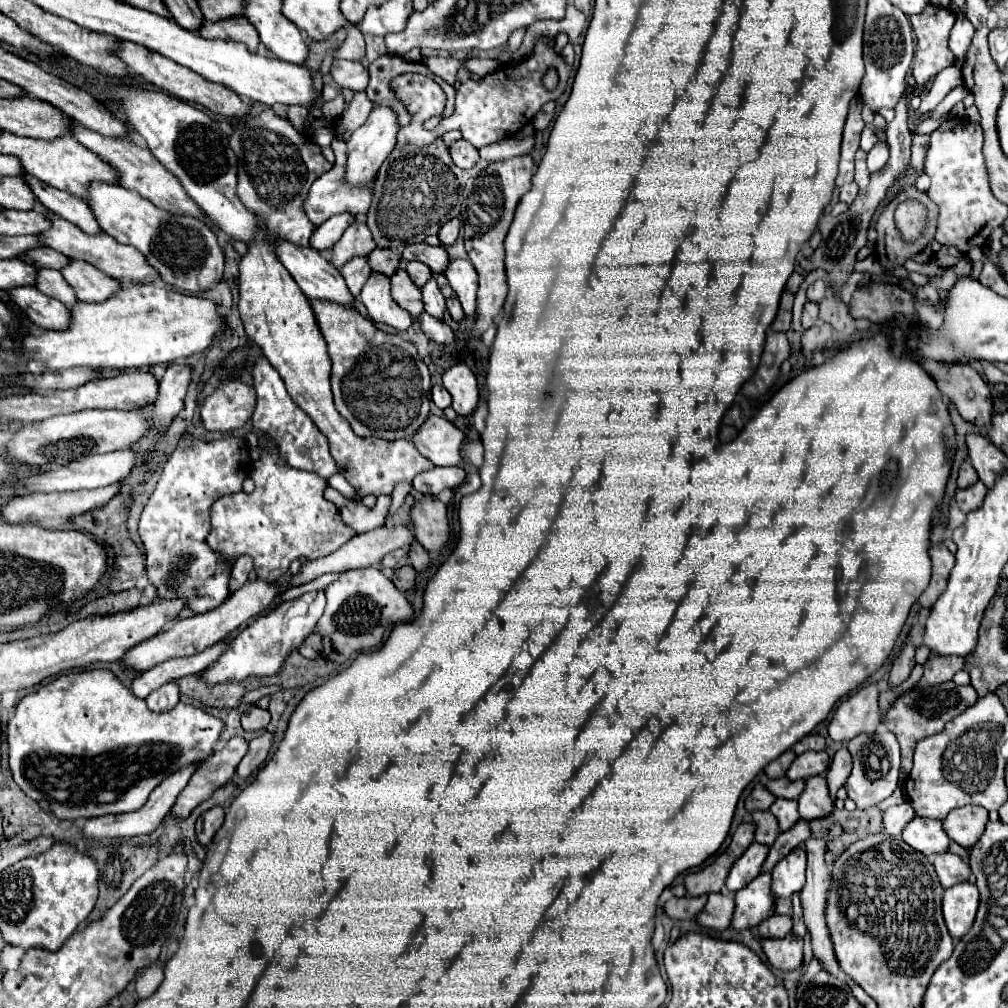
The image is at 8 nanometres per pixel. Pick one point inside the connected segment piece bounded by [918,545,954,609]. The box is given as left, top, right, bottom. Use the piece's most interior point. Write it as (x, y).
(942, 559)

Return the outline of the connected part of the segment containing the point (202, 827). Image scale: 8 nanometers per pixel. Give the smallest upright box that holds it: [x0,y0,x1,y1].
[196,807,224,847]

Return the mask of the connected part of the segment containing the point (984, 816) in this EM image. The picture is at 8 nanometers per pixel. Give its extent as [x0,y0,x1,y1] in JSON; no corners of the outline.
[944,805,988,849]

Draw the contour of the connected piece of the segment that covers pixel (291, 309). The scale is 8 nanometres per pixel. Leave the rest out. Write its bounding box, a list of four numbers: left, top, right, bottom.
[238,237,434,497]

